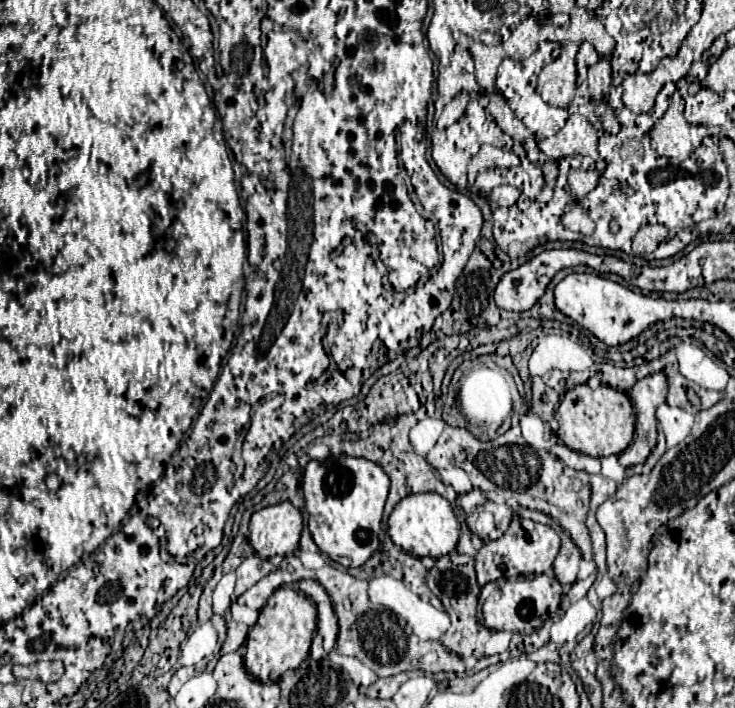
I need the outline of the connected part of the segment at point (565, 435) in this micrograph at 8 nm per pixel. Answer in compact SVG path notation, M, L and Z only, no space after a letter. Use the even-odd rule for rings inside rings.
M588 384L570 388L558 410L558 438L572 450L588 454L592 458L602 458L610 454L622 454L628 444L634 438L634 424L636 424L636 412L624 392L618 392L610 386L598 386L590 388Z

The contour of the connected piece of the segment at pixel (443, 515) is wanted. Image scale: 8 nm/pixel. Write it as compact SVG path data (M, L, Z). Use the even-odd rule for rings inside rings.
M410 494L402 498L390 514L388 534L396 546L400 546L404 552L410 552L412 556L438 558L454 552L460 536L460 524L452 512L450 502L444 500L440 494Z

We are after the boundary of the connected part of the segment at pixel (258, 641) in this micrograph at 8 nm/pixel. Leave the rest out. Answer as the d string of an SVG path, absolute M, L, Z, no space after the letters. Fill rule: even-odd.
M288 586L278 588L270 596L266 606L260 610L256 626L248 632L244 650L246 670L262 682L278 680L286 670L296 670L310 656L310 644L316 634L316 622L316 604L304 592L296 592Z

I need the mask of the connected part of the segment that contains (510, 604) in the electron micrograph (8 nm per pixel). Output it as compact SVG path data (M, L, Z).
M520 574L518 578L500 578L482 586L478 602L478 620L490 630L514 634L532 634L546 618L556 614L562 600L562 584L554 574Z

